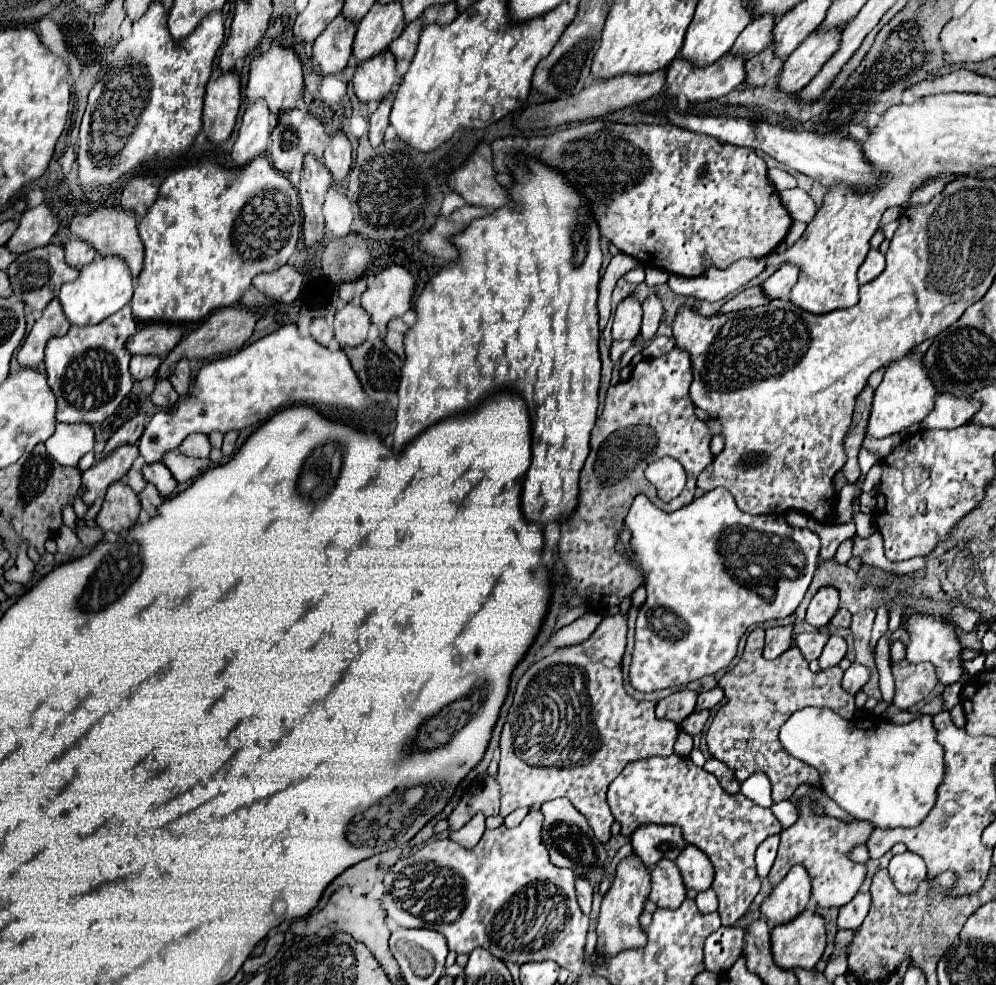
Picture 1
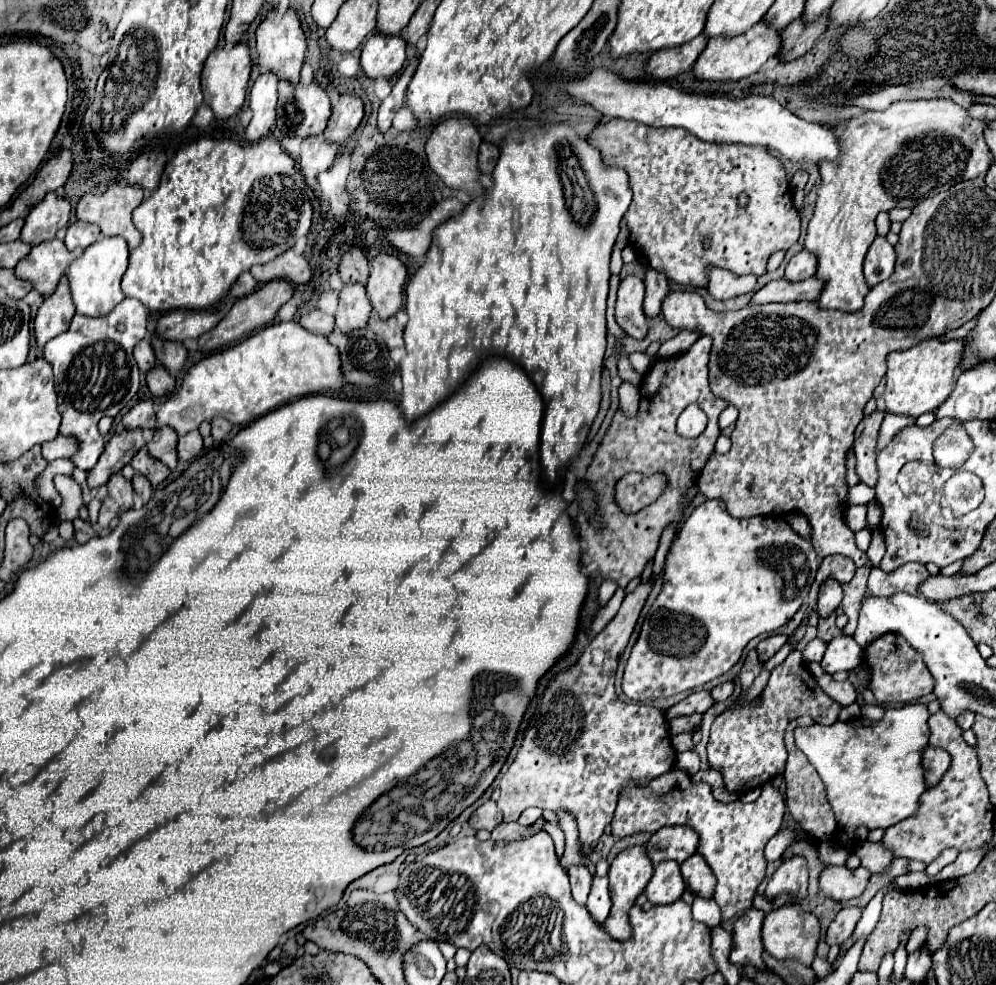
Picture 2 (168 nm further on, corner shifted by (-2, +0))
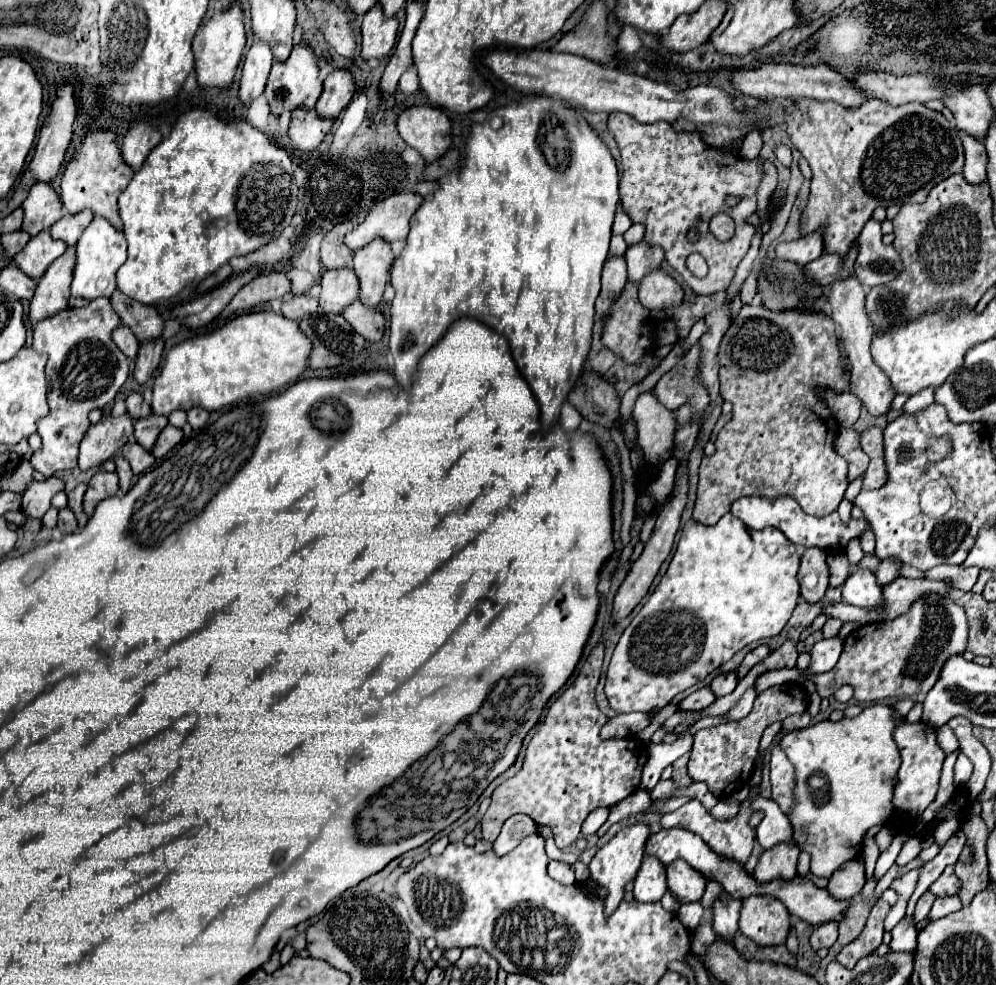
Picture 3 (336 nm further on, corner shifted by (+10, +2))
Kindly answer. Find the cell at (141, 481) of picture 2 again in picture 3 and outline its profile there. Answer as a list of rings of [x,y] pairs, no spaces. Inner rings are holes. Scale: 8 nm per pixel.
[[[120,453],[114,457],[114,463],[116,463],[116,473],[120,477],[120,491],[128,493],[130,487],[132,487],[132,477],[134,477],[132,469],[130,469],[130,465],[126,463],[126,459]]]

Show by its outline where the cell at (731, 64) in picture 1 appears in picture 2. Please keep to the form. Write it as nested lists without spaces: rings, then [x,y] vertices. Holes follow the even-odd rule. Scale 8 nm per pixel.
[[[760,19],[754,27],[750,27],[738,37],[712,37],[696,61],[694,73],[698,79],[708,79],[708,81],[742,79],[756,73],[766,63],[768,57],[780,51],[780,45],[782,45],[780,31],[772,29],[764,19]]]

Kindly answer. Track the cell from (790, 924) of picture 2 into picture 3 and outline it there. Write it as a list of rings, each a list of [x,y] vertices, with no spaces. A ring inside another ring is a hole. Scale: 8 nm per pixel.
[[[752,895],[742,901],[740,931],[758,945],[784,945],[790,929],[790,913],[778,899]]]

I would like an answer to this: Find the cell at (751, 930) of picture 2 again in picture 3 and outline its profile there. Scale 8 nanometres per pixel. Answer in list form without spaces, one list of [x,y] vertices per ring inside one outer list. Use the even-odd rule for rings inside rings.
[[[724,895],[714,903],[714,931],[726,943],[732,943],[732,937],[738,933],[740,907],[742,901],[732,899],[730,895]]]

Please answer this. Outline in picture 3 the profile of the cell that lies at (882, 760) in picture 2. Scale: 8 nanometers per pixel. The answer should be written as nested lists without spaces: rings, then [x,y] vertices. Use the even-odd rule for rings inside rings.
[[[872,705],[866,707],[858,717],[854,719],[840,719],[840,721],[818,721],[806,729],[790,731],[782,737],[780,747],[786,751],[788,759],[796,767],[796,807],[788,815],[792,829],[794,829],[794,841],[802,851],[808,851],[812,855],[812,867],[810,871],[818,877],[830,877],[842,863],[855,859],[862,853],[864,833],[872,825],[884,825],[894,817],[892,807],[892,795],[896,789],[896,775],[900,767],[900,753],[892,739],[892,731],[896,725],[900,725],[904,717],[896,717],[896,709],[888,705]],[[812,775],[822,775],[830,787],[828,791],[816,791],[808,785],[808,779]],[[856,848],[857,855],[852,855],[851,850]]]

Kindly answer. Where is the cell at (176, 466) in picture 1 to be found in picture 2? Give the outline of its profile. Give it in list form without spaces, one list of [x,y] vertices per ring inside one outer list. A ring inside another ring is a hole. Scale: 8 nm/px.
[[[162,427],[162,429],[154,431],[154,437],[152,437],[152,441],[146,447],[148,447],[152,457],[156,457],[158,461],[162,461],[170,469],[174,469],[178,465],[176,441],[178,441],[176,431],[172,427]]]

